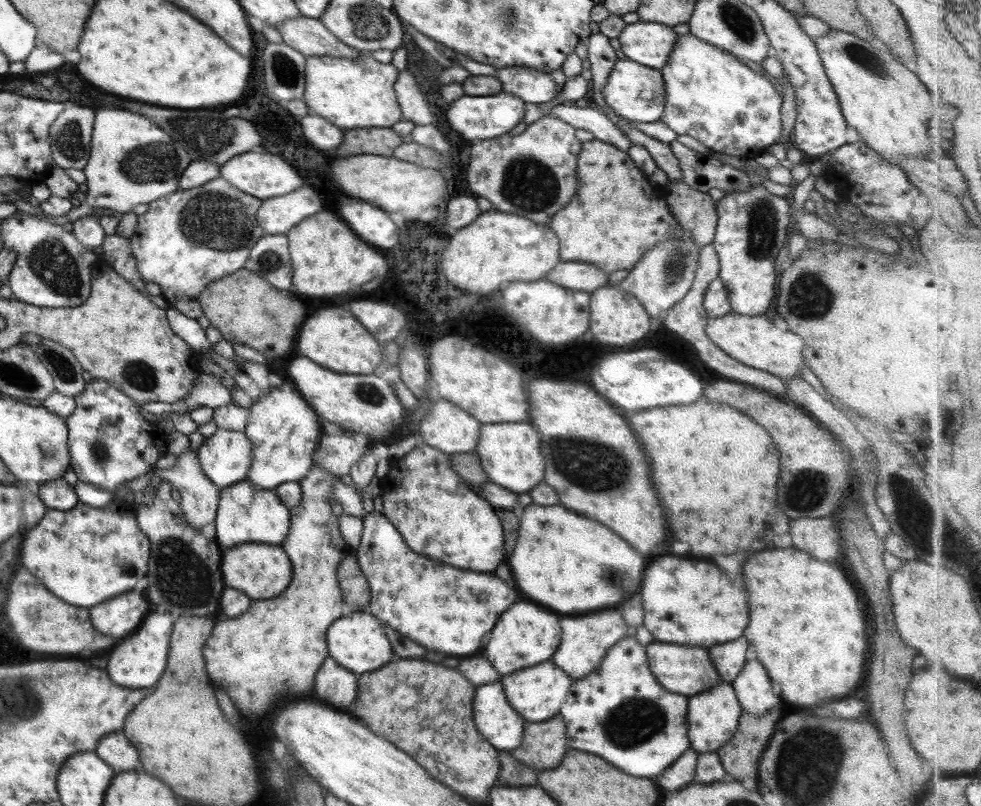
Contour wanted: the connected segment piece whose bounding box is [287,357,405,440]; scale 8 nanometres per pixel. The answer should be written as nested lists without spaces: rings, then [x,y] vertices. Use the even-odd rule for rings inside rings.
[[[305,357],[293,358],[293,362],[287,365],[287,376],[322,424],[331,430],[361,432],[369,439],[379,440],[395,434],[403,424],[405,408],[393,393],[393,388],[380,377],[329,372]]]

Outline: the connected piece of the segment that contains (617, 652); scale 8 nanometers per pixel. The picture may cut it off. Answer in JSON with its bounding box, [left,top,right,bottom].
[558,636,689,778]

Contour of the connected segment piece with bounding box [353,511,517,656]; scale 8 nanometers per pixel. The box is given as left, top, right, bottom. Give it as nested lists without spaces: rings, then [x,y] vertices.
[[[369,512],[362,518],[360,543],[353,555],[370,588],[370,603],[366,611],[377,620],[385,622],[391,630],[407,636],[409,640],[417,642],[419,646],[425,646],[427,650],[451,656],[471,656],[471,652],[481,646],[483,634],[491,630],[499,614],[507,610],[507,606],[511,606],[517,598],[517,594],[507,588],[507,584],[503,584],[491,574],[457,570],[413,554],[399,532],[379,512]]]

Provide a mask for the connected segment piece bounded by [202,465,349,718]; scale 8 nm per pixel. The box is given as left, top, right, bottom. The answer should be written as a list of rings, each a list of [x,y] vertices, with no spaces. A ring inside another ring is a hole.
[[[313,465],[297,482],[301,491],[299,504],[289,511],[289,531],[280,544],[292,567],[287,588],[273,598],[252,600],[249,608],[239,616],[215,621],[208,641],[204,642],[202,655],[209,678],[227,692],[227,696],[235,702],[237,710],[243,710],[243,716],[261,718],[265,714],[267,718],[270,710],[283,699],[305,696],[313,684],[317,670],[328,655],[325,641],[327,627],[347,612],[336,569],[349,550],[338,530],[338,518],[331,514],[329,505],[335,479],[334,474]]]

